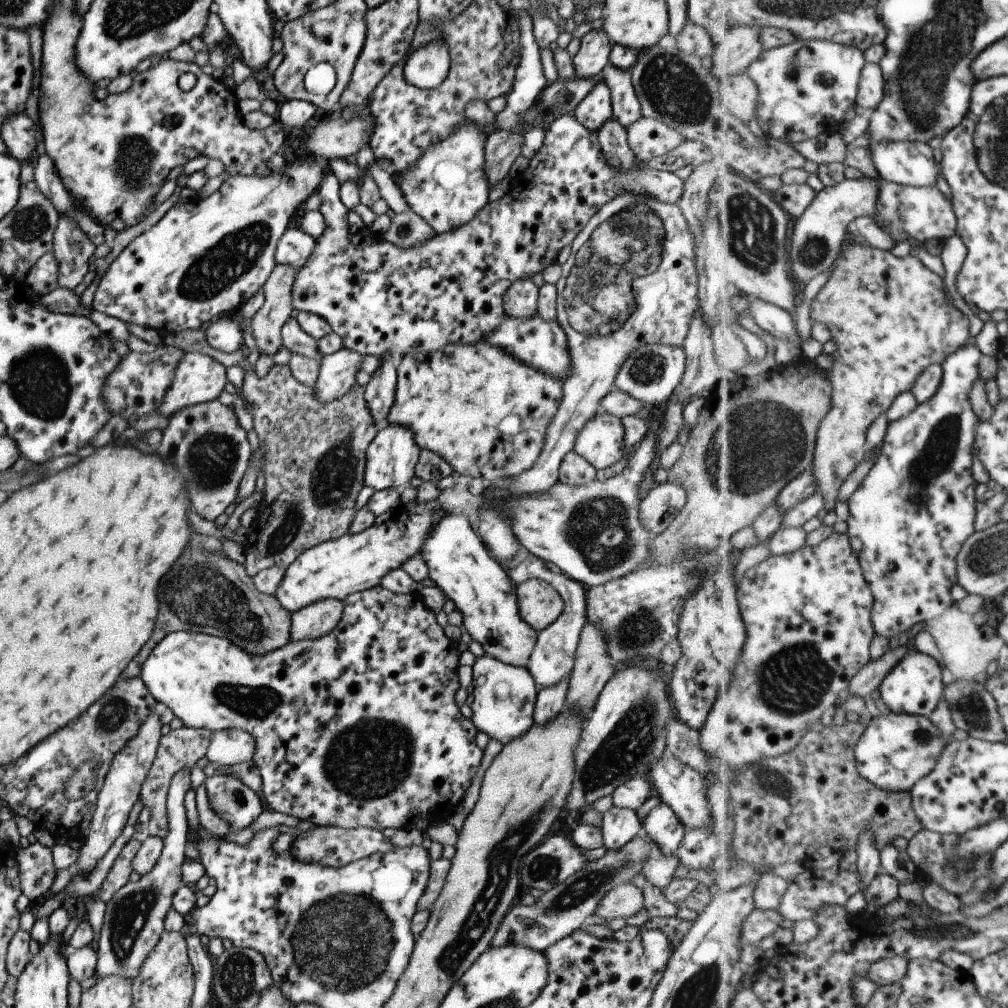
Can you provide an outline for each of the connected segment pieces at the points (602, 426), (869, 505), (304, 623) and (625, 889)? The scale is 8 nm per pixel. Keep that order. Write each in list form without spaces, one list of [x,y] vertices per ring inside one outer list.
[[[599,410],[578,432],[573,450],[596,470],[604,470],[628,456],[624,450],[624,433],[621,418]]]
[[[978,345],[963,346],[943,367],[945,376],[932,400],[912,414],[889,422],[881,454],[875,459],[864,482],[849,500],[852,516],[848,522],[852,544],[863,561],[863,569],[876,593],[873,619],[878,635],[899,638],[920,622],[930,622],[946,614],[957,603],[952,589],[960,585],[959,556],[964,544],[976,534],[976,514],[981,503],[976,498],[975,452],[980,420],[970,402],[980,374],[984,352]]]
[[[332,598],[312,602],[292,613],[291,640],[320,638],[336,628],[344,612],[344,602]]]
[[[620,884],[612,888],[598,904],[596,916],[604,920],[628,918],[644,907],[643,889],[630,884]]]

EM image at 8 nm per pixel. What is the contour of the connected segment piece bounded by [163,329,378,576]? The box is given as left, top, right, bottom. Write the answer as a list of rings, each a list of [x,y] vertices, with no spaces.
[[[202,329],[182,331],[167,336],[163,338],[163,344],[174,345],[185,353],[204,353],[226,367],[238,365],[244,370],[240,394],[250,406],[253,428],[260,440],[260,446],[266,450],[262,464],[265,478],[264,495],[259,504],[257,519],[247,537],[249,544],[244,547],[244,568],[248,576],[256,576],[258,572],[270,566],[287,568],[309,548],[344,536],[357,513],[355,505],[358,492],[362,490],[364,484],[366,449],[378,431],[364,398],[365,390],[356,384],[342,398],[327,403],[319,402],[314,396],[314,388],[300,384],[292,376],[288,365],[274,365],[267,376],[259,378],[254,367],[248,362],[246,350],[236,350],[232,354],[226,354],[212,348]]]

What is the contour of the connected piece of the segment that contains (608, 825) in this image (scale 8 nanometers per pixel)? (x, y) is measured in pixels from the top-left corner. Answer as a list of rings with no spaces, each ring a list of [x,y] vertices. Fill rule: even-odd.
[[[616,805],[602,814],[602,830],[604,848],[606,850],[620,850],[626,846],[643,828],[635,810],[620,808]]]

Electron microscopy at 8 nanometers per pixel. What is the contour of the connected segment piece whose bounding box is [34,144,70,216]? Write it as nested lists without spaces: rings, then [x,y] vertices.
[[[42,144],[38,147],[38,160],[34,163],[34,182],[40,189],[40,192],[52,201],[52,206],[56,208],[60,216],[65,216],[66,210],[68,210],[68,200],[70,200],[70,194],[68,190],[64,188],[56,168],[54,168],[54,162],[46,154],[46,150]]]

